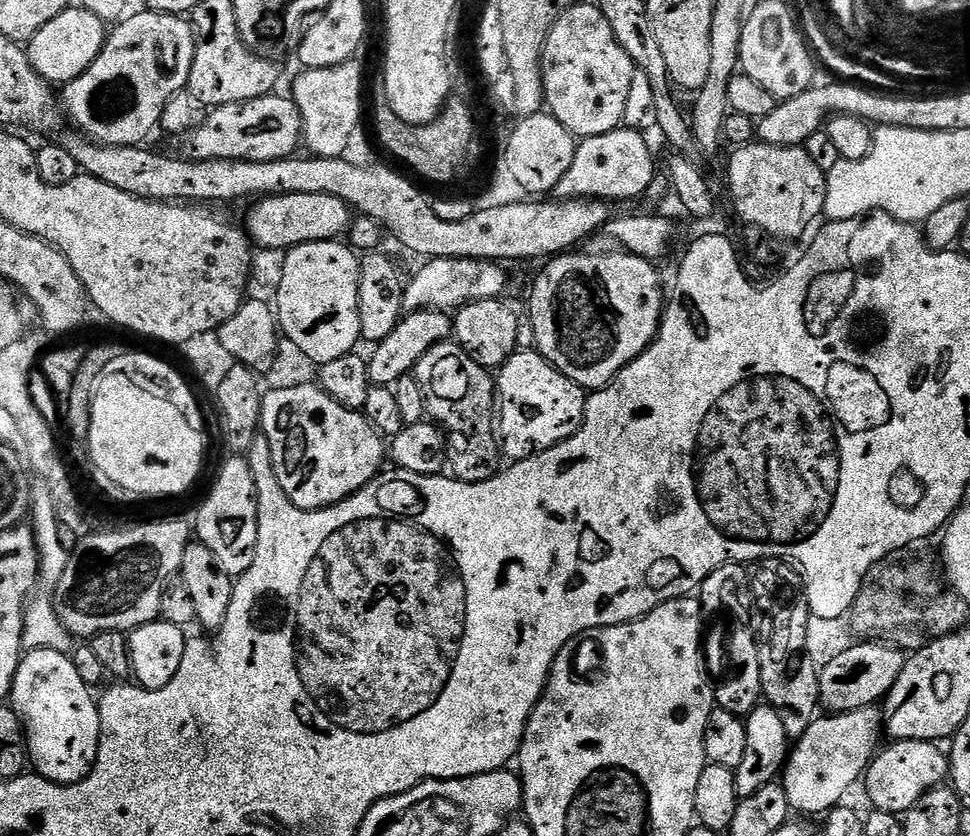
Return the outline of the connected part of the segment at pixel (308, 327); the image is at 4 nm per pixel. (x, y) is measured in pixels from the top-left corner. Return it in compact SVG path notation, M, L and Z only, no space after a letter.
M323 240L322 242L310 242L297 248L287 249L284 258L284 269L280 272L280 285L276 288L276 302L274 301L274 311L278 321L279 331L283 333L287 340L294 342L294 346L299 346L318 366L326 362L334 362L334 358L342 358L347 352L353 351L357 347L356 343L361 343L362 340L360 335L360 319L358 318L360 260L358 259L357 253L347 243L337 242L335 240Z

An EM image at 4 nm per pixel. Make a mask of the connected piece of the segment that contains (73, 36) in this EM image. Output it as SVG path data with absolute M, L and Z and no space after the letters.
M70 6L58 18L46 22L26 45L28 61L42 79L52 86L63 86L90 70L90 62L104 49L106 23L97 14L81 6Z

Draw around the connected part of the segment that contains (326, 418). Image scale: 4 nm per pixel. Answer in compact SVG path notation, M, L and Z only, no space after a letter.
M315 383L293 386L290 390L265 391L260 402L260 426L262 436L268 439L265 440L266 446L272 455L274 474L282 490L286 490L294 506L311 512L341 504L347 496L353 496L380 475L386 464L385 437L376 431L363 411L355 412L342 406Z

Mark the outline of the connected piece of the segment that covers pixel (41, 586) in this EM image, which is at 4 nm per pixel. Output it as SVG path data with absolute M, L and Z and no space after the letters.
M37 479L32 486L32 503L30 507L30 527L32 537L36 539L36 549L40 555L40 574L36 591L32 593L24 610L24 633L22 642L27 651L58 650L65 654L71 653L74 648L74 638L62 626L56 616L56 602L54 589L56 584L66 574L66 566L70 552L63 548L59 538L58 528L61 520L56 516L54 499L50 496L50 489L46 482Z

